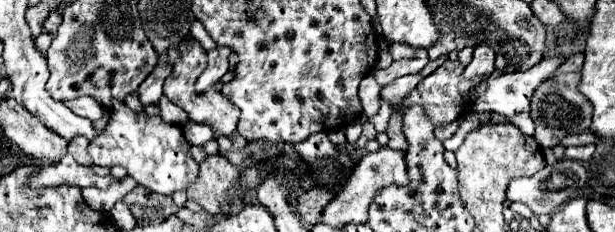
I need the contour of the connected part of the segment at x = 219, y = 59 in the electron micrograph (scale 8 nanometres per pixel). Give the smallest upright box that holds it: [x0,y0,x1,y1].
[195,47,231,91]

